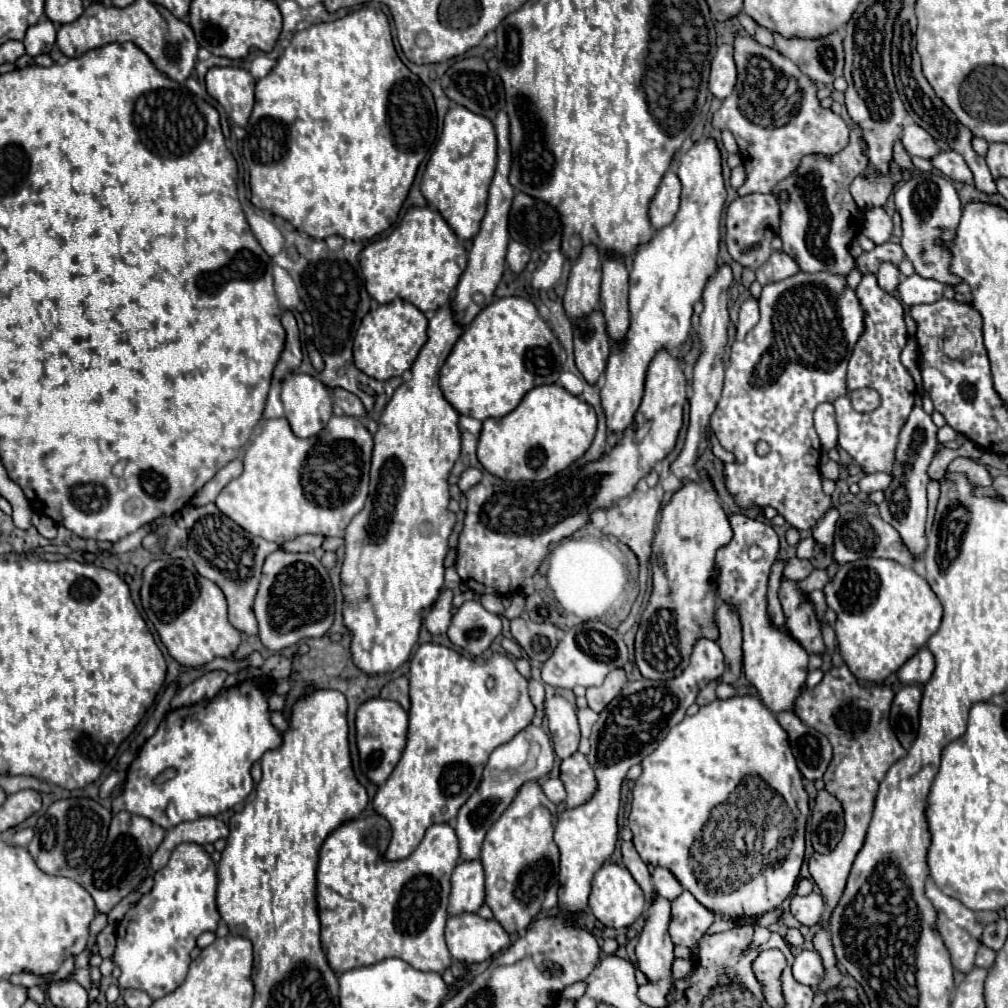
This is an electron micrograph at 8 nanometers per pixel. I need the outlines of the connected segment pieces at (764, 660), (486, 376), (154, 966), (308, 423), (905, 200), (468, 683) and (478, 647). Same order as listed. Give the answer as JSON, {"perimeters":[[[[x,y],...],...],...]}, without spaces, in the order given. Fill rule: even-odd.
{"perimeters":[[[[731,515],[733,539],[727,547],[717,551],[719,569],[719,599],[735,605],[743,623],[743,663],[749,683],[755,685],[765,707],[779,715],[781,711],[793,711],[795,699],[805,687],[807,679],[807,651],[791,639],[787,633],[777,631],[767,617],[767,581],[771,565],[779,551],[779,537],[771,525],[749,519],[745,515]]],[[[501,297],[495,303],[489,303],[461,333],[451,355],[443,365],[443,377],[439,381],[445,399],[457,409],[461,415],[475,417],[479,421],[487,417],[505,417],[511,413],[523,395],[537,385],[555,383],[561,373],[561,343],[555,333],[541,319],[539,311],[529,299],[523,297]]],[[[179,845],[167,867],[155,873],[153,889],[143,895],[117,925],[113,963],[121,969],[119,987],[145,991],[151,999],[173,993],[187,977],[197,937],[205,931],[215,931],[221,921],[215,905],[215,893],[217,867],[213,859],[201,845]]],[[[293,373],[283,379],[281,403],[291,431],[303,439],[319,435],[327,425],[327,419],[333,415],[333,403],[327,387],[305,373]]],[[[931,171],[931,173],[919,173],[917,175],[917,191],[897,191],[895,193],[897,211],[903,219],[903,237],[901,247],[905,255],[915,265],[915,273],[931,279],[939,279],[941,283],[953,283],[955,277],[951,277],[949,251],[935,245],[937,239],[951,239],[959,219],[961,219],[961,201],[957,197],[957,191],[949,179],[943,175]],[[931,191],[931,197],[929,197]]],[[[423,643],[411,659],[408,679],[411,683],[411,709],[408,711],[407,747],[391,777],[379,785],[373,799],[375,811],[391,823],[393,835],[385,853],[385,859],[389,861],[399,861],[411,855],[421,843],[425,829],[433,823],[455,819],[459,807],[479,787],[483,767],[491,751],[511,741],[523,727],[531,723],[535,715],[535,707],[527,693],[527,679],[517,671],[515,661],[501,653],[493,653],[487,659],[467,659],[445,645]],[[489,677],[495,681],[491,689],[487,689]]],[[[465,601],[451,619],[449,639],[471,655],[481,655],[501,633],[501,617],[489,613],[479,601]]]]}

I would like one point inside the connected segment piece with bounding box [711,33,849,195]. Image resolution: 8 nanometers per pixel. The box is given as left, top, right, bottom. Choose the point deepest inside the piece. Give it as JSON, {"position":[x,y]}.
{"position":[774,114]}

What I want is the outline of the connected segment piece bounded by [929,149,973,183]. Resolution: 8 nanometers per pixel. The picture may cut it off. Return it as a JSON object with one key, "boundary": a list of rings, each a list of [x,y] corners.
{"boundary":[[[939,151],[935,157],[929,159],[931,165],[941,171],[945,177],[951,177],[955,181],[961,181],[961,183],[971,183],[973,181],[973,175],[965,163],[965,159],[957,153],[957,151]]]}

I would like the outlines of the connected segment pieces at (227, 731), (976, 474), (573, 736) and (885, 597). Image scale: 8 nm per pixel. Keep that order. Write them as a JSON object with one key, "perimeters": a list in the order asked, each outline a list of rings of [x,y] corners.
{"perimeters":[[[[243,681],[231,689],[223,689],[207,703],[169,711],[159,723],[155,735],[147,739],[127,769],[125,787],[123,793],[113,799],[113,811],[125,809],[133,815],[147,817],[153,823],[159,823],[165,831],[183,821],[195,821],[199,817],[229,811],[231,807],[243,803],[253,791],[253,779],[249,773],[251,765],[259,761],[265,751],[279,747],[279,743],[281,735],[269,723],[267,689],[257,681]]],[[[957,457],[951,465],[949,465],[949,471],[957,471],[957,473],[965,473],[975,485],[981,485],[981,487],[989,487],[993,483],[989,471],[979,465],[977,461],[973,459],[965,459],[965,457]]],[[[561,695],[545,699],[545,715],[549,721],[549,733],[559,759],[571,757],[579,747],[579,723],[575,707]]],[[[861,559],[855,563],[845,563],[835,579],[825,585],[827,605],[837,613],[835,633],[841,649],[841,657],[857,679],[883,683],[891,673],[895,673],[919,647],[927,643],[927,639],[939,629],[943,607],[929,587],[929,583],[917,575],[911,567],[895,563],[891,559]]]]}

